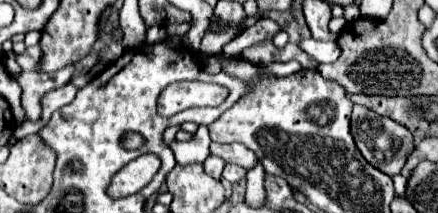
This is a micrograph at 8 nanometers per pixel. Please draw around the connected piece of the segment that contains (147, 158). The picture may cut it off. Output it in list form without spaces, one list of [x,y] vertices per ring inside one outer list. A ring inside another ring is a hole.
[[[141,155],[131,163],[123,165],[121,171],[113,175],[109,183],[109,197],[125,197],[143,189],[151,181],[153,173],[159,169],[159,159],[155,155]]]

